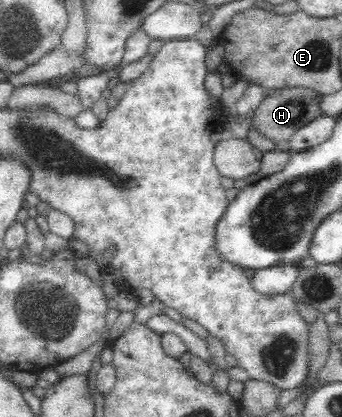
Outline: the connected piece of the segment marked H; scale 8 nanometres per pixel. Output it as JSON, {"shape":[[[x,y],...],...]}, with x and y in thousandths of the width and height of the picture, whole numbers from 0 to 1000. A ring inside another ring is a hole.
{"shape":[[[886,209],[816,211],[816,221],[775,233],[760,245],[737,281],[737,300],[760,319],[760,326],[772,324],[804,348],[804,357],[819,341],[842,341],[871,309],[901,300],[918,281],[944,276],[930,259],[930,237],[942,230],[912,213]]]}

